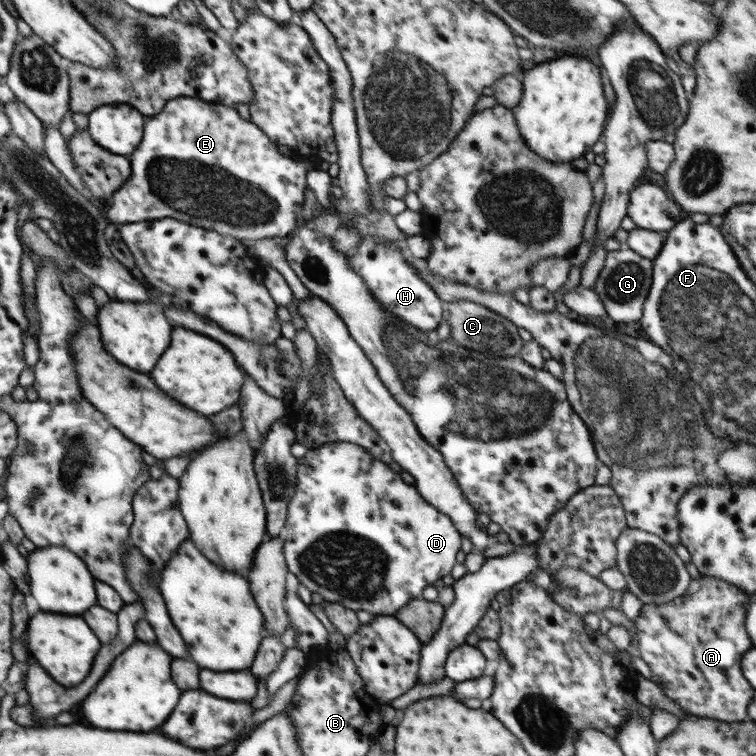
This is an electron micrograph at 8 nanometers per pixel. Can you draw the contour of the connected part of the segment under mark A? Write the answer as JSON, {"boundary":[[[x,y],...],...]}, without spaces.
{"boundary":[[[701,575],[698,579],[692,579],[689,587],[685,590],[683,595],[677,596],[674,600],[662,604],[645,604],[640,610],[634,625],[636,626],[636,634],[638,637],[638,655],[646,662],[652,671],[653,682],[662,690],[662,693],[674,703],[680,706],[684,713],[690,716],[701,716],[707,719],[716,719],[719,721],[734,722],[743,721],[748,718],[748,705],[753,702],[754,688],[744,678],[740,666],[743,654],[753,647],[751,638],[748,636],[745,620],[747,611],[747,602],[749,601],[749,594],[738,588],[735,584],[727,583],[718,577],[711,577]]]}

